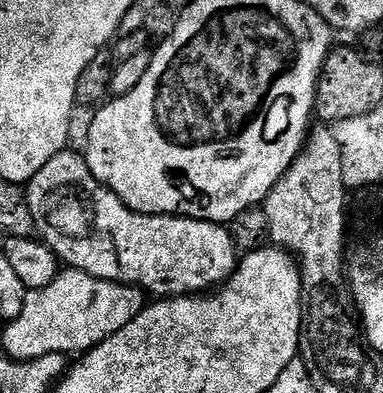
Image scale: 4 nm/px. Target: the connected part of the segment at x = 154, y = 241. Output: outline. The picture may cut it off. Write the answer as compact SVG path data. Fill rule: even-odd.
M66 150L55 154L55 158L51 158L51 162L47 162L47 166L43 166L43 170L39 170L39 174L35 174L35 178L29 180L25 188L25 197L31 210L31 218L35 218L36 235L56 254L58 261L65 263L66 260L66 265L69 268L78 268L79 271L91 274L95 278L103 278L116 284L132 284L134 288L139 288L146 294L154 292L154 297L157 298L172 298L174 296L195 296L208 293L224 284L232 276L233 269L237 266L239 253L233 244L228 227L213 224L210 220L192 220L189 216L148 216L142 212L131 210L113 191L105 187L104 184L100 184L93 177L89 163L86 162L80 151Z

